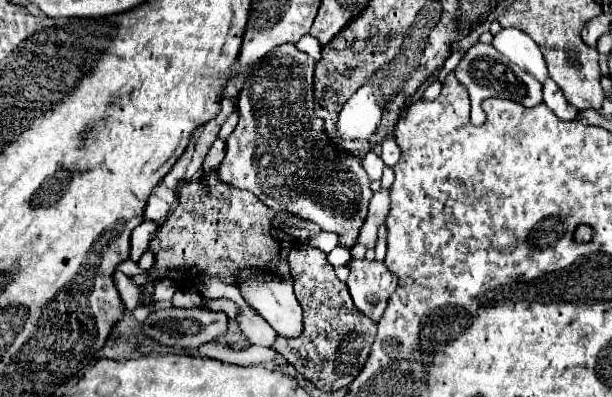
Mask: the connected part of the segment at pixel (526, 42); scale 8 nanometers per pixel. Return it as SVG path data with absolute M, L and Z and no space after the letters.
M500 29L494 35L492 47L500 51L504 57L508 57L512 63L522 67L524 71L532 73L538 81L544 83L548 79L542 51L526 33L520 33L518 29Z

